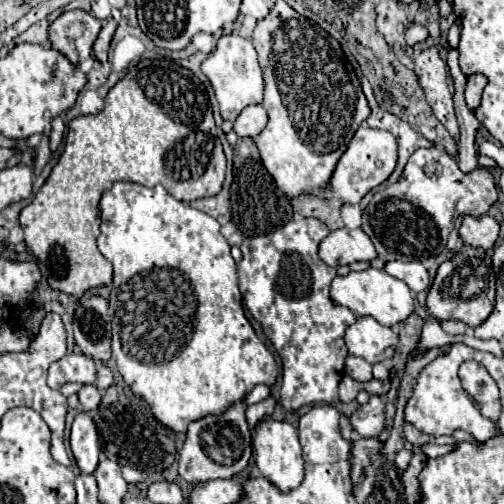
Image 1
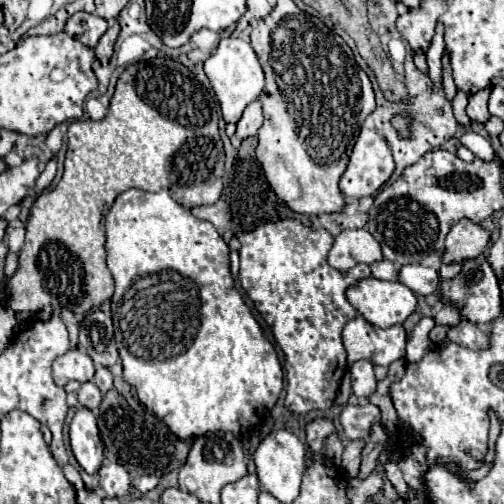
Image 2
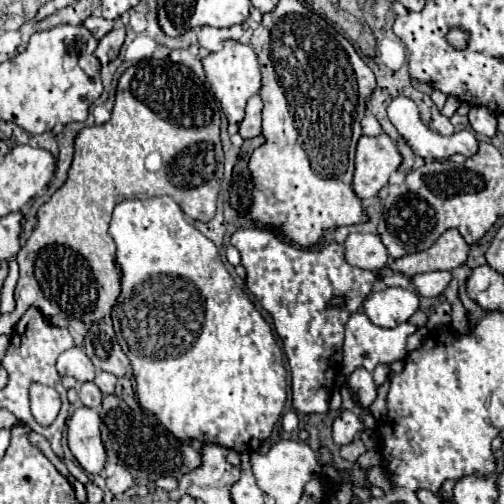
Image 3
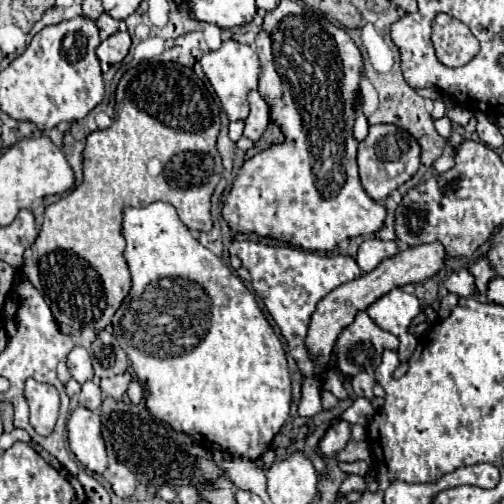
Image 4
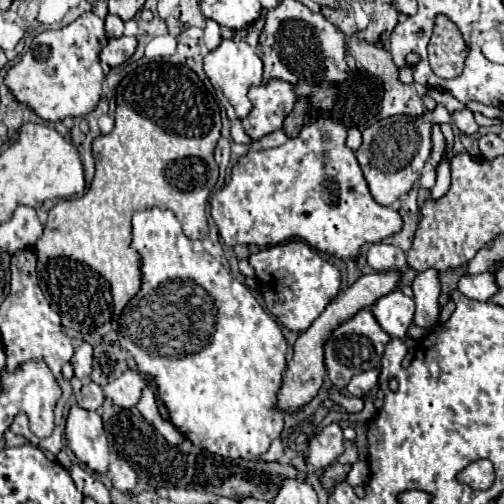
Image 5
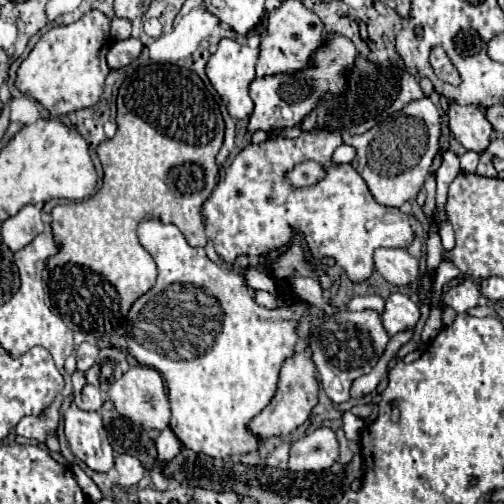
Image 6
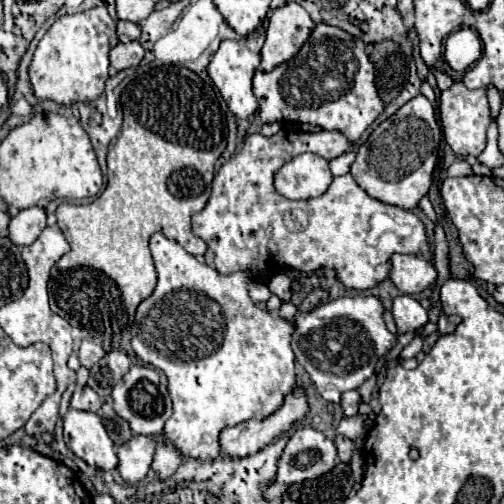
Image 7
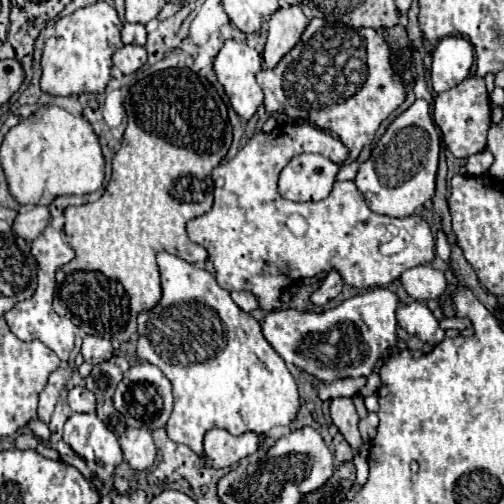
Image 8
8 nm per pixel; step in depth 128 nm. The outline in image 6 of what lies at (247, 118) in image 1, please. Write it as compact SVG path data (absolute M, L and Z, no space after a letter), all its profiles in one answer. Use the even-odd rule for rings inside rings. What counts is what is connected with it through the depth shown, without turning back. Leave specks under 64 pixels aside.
M334 34L334 36L328 36L326 44L316 50L316 54L312 58L312 66L308 66L306 70L294 72L294 74L276 74L276 76L256 78L250 84L250 98L254 102L254 112L250 116L248 130L250 132L256 132L256 130L272 132L274 128L298 126L302 122L302 118L316 106L316 102L326 92L342 94L342 90L346 86L346 80L342 76L350 72L356 56L358 56L358 52L356 52L354 44L348 38Z

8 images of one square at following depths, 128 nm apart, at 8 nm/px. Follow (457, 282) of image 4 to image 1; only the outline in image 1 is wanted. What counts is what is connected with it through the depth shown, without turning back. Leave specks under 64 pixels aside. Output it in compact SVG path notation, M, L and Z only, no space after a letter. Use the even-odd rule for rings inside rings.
M386 262L384 270L406 282L412 292L420 292L430 286L428 270L420 262Z

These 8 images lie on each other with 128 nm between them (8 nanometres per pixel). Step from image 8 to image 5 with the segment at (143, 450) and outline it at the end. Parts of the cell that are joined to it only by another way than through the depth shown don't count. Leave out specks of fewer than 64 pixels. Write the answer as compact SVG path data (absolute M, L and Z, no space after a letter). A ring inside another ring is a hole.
M114 460L108 472L110 472L110 482L116 490L130 492L136 486L136 472L124 460Z

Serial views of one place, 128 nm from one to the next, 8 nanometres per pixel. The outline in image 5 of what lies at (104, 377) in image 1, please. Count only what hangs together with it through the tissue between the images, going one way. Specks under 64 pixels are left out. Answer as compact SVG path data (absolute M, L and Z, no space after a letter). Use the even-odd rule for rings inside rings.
M126 370L120 378L104 386L104 396L120 408L134 408L144 386L148 386L148 380L140 372Z

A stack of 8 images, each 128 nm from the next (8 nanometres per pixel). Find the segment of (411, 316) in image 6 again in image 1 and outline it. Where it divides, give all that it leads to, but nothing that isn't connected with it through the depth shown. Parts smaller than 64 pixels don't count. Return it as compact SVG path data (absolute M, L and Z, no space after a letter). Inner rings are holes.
M368 268L362 272L350 272L346 276L336 276L332 280L330 298L334 304L350 308L356 316L376 318L382 326L400 324L414 312L412 290L402 280L386 274L384 270L376 270L376 268Z

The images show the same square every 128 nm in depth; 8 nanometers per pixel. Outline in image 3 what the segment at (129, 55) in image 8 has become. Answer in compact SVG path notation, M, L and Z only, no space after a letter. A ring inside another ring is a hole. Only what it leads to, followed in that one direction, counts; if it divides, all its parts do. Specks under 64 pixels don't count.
M114 28L112 32L108 32L100 42L98 42L98 48L96 48L96 58L102 62L102 64L108 64L112 60L116 60L122 44L124 44L124 38L126 38L126 32L124 28Z

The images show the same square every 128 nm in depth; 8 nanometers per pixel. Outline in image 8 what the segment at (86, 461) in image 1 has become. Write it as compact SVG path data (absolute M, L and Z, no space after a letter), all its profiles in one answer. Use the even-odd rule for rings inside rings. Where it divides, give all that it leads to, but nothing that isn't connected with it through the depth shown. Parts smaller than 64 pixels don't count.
M72 414L64 424L64 442L82 458L92 458L106 466L122 462L122 450L114 432L96 414Z

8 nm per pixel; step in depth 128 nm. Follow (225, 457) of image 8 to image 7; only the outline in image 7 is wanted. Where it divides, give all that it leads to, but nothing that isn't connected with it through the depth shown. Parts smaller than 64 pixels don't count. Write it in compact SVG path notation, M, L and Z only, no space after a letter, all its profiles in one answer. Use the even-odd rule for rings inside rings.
M296 386L286 398L284 404L272 412L272 416L266 416L264 420L246 420L242 424L236 424L232 428L224 428L220 434L220 446L222 452L228 456L250 456L256 454L258 450L262 450L264 446L268 446L270 442L274 442L278 436L282 436L284 432L288 432L292 428L292 424L296 424L298 420L302 420L308 412L308 400L306 400L306 392L302 386Z

